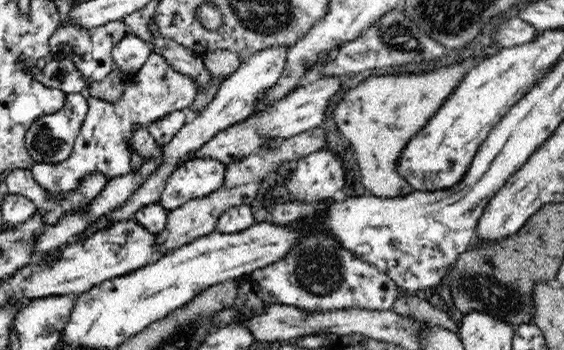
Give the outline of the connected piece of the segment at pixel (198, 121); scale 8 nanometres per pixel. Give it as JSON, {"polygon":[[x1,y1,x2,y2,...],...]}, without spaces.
{"polygon":[[269,47,263,51,257,51,253,53,251,57,247,57,243,63,237,68,235,73,224,79,220,84,214,99,203,108,202,111,190,116,188,120,183,124,183,127,173,136,173,139,162,146,163,161,161,165,152,173,148,175,148,178,143,181,133,193,132,196,123,202,119,207,116,207,113,211,103,214,100,218,97,218,92,224,89,224,82,232,75,234,68,243,75,243,79,239,87,239,91,237,93,233,97,231,103,231,105,227,113,225,113,223,119,223,119,221,129,221,134,219,135,213,146,207,147,205,159,203,161,194,165,189,166,179,173,173,174,169,177,169,182,165,184,158,189,156,197,149,201,149,207,141,213,139,219,131,235,125,235,123,241,123,250,117,254,111,256,103,260,100,260,97,279,79,281,72,286,67,286,51,289,47]]}

